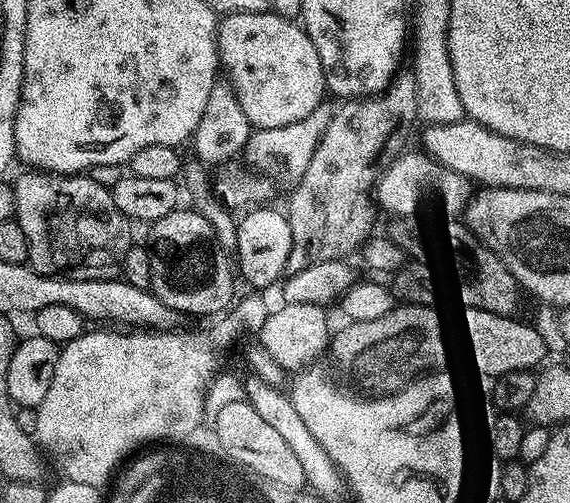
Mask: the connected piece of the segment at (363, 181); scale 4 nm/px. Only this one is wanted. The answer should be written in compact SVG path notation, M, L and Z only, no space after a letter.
M412 70L404 71L397 71L383 92L345 99L341 103L344 105L333 111L330 126L326 126L326 134L322 134L318 150L314 150L314 158L310 158L310 166L306 166L306 174L302 174L300 181L289 191L292 192L286 207L292 243L289 273L306 270L306 266L318 262L339 260L345 255L343 252L355 253L373 231L373 205L365 191L369 191L378 179L375 164L388 140L418 120L416 74Z

